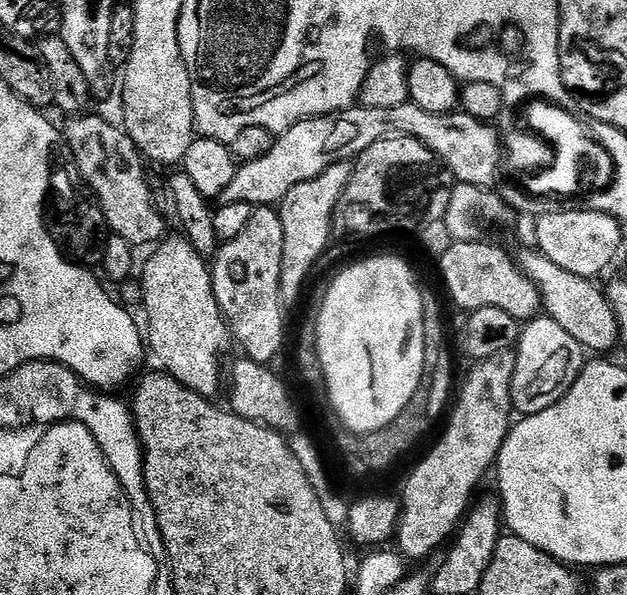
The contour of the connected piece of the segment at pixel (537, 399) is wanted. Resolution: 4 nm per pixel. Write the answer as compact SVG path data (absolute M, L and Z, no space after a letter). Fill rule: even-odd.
M547 316L535 317L521 329L515 353L511 400L513 409L524 416L541 413L560 400L580 376L586 363L585 349L558 322Z

